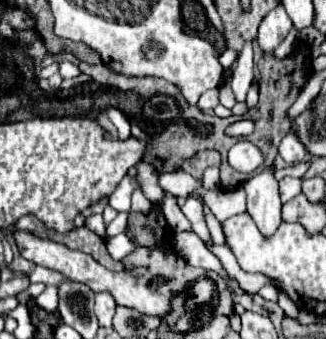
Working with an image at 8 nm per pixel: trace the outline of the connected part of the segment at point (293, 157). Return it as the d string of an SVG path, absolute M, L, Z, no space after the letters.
M294 132L284 136L284 140L280 144L280 156L288 164L298 164L298 162L306 160L306 148L302 148L302 142L298 140L298 136L294 136Z

